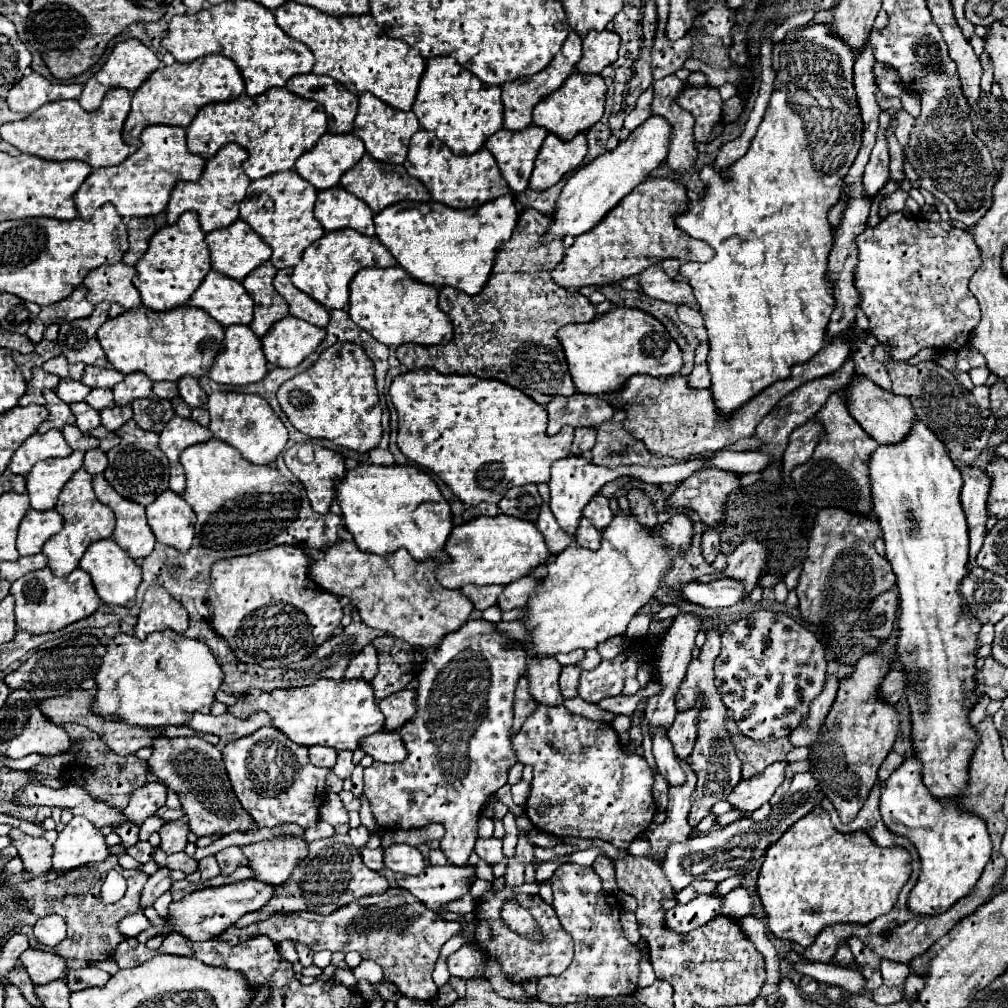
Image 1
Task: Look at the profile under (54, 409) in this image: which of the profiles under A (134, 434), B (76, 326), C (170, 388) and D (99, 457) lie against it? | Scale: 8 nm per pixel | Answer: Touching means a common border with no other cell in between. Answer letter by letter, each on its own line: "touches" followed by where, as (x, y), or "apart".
A: apart
B: apart
C: apart
D: apart

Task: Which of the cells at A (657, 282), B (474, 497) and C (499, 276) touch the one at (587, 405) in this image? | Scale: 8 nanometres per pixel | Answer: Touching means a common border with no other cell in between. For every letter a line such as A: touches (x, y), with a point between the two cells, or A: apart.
A: apart
B: touches (547, 425)
C: touches (560, 395)

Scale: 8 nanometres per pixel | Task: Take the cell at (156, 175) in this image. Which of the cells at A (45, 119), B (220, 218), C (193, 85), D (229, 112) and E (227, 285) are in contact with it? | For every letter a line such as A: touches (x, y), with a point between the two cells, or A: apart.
A: touches (113, 165)
B: touches (184, 181)
C: touches (157, 124)
D: touches (190, 148)
E: apart

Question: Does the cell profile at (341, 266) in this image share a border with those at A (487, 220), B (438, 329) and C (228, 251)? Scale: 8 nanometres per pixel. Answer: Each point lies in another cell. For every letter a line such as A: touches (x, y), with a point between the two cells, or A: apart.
A: touches (387, 249)
B: touches (359, 271)
C: apart

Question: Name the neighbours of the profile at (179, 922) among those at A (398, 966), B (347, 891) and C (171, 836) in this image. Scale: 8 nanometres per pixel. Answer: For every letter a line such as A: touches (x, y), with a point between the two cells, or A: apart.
A: touches (226, 929)
B: touches (256, 910)
C: apart

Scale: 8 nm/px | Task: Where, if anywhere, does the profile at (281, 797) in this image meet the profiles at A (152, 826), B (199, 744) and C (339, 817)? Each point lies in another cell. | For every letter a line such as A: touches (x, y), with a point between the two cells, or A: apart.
A: apart
B: touches (234, 790)
C: touches (321, 806)

